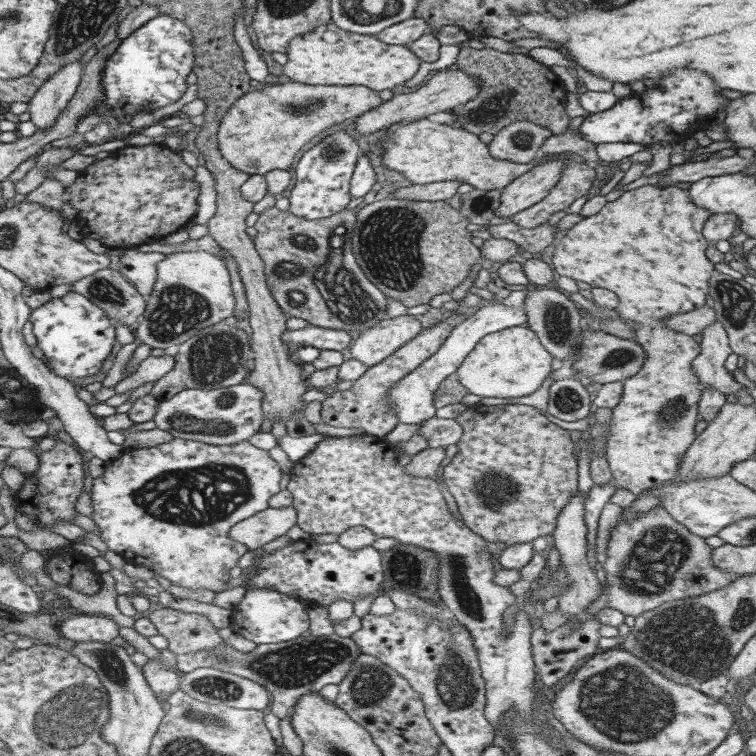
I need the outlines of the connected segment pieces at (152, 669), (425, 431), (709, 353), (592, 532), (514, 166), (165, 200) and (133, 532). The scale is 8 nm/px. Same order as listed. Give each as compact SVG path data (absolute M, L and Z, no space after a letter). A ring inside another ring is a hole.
M170 649L162 650L162 652L160 651L160 657L149 659L143 667L144 678L158 698L160 695L165 694L167 699L168 695L172 695L180 688L181 678L180 671L178 671L178 663L176 663L176 656L177 654L175 652L170 652Z
M430 417L418 430L428 439L428 448L446 448L457 444L463 434L462 426L454 420L446 418Z
M716 320L708 325L701 335L701 352L692 364L692 371L700 381L700 390L714 387L724 393L726 398L727 394L734 394L739 398L738 391L742 388L750 394L748 388L737 382L732 372L724 367L726 358L733 352L728 345L729 338L724 325Z
M605 484L604 486L594 486L588 492L587 500L584 504L584 517L586 517L586 529L588 529L588 566L596 573L596 532L598 530L598 518L606 502L616 494L615 484Z
M426 117L408 122L402 128L398 128L396 132L392 132L392 134L388 129L385 137L380 138L379 141L381 141L379 146L383 149L381 153L382 165L404 174L414 184L425 185L456 180L461 184L471 184L478 190L498 190L508 186L514 179L524 175L532 167L529 163L520 164L494 159L489 153L489 145L480 141L477 134L468 132L460 126L431 122Z
M154 142L144 146L124 147L105 159L95 160L80 172L72 186L64 187L64 192L70 194L70 198L65 200L78 211L76 225L79 228L75 228L74 233L99 240L109 251L158 241L195 219L199 208L200 183L194 180L194 176L194 169L182 161L181 153Z
M174 438L166 444L158 444L154 448L131 448L124 450L121 456L112 462L106 464L104 474L100 478L94 479L92 482L92 517L98 530L100 530L100 538L108 545L108 551L121 555L126 562L146 566L152 569L156 575L164 576L170 580L171 584L180 585L182 587L191 589L210 589L214 593L226 590L226 583L231 579L229 571L230 569L238 565L238 561L244 554L247 553L248 549L242 543L230 539L228 534L232 526L238 524L241 520L246 520L249 516L254 516L257 512L262 512L267 509L268 502L275 496L278 495L280 490L281 481L281 470L280 466L272 460L269 456L269 452L266 450L260 450L256 446L252 446L249 440L240 442L238 444L232 444L231 446L216 446L210 444L203 444L194 440L183 440ZM190 500L196 500L200 504L194 504L194 506L188 506L186 508L186 502Z

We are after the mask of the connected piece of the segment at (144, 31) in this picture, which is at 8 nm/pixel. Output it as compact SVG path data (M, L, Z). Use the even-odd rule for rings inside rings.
M157 15L147 20L146 24L128 35L106 61L101 79L104 99L92 111L78 119L76 132L86 134L94 130L94 126L106 124L110 122L110 118L116 116L133 117L168 105L175 107L175 103L188 90L188 75L193 72L193 67L192 29L184 21L172 16ZM100 116L106 116L106 119Z

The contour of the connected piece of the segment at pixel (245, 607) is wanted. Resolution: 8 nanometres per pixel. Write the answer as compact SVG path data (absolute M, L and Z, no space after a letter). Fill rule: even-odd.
M250 588L241 601L233 607L232 621L236 622L248 640L256 644L288 642L302 636L310 628L309 612L303 602L280 594L270 588Z

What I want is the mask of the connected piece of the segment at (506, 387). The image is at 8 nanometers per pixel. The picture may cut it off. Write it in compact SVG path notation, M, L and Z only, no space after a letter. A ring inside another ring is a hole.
M526 324L505 328L484 336L458 367L458 380L468 392L481 397L520 398L536 392L552 368L552 354Z

